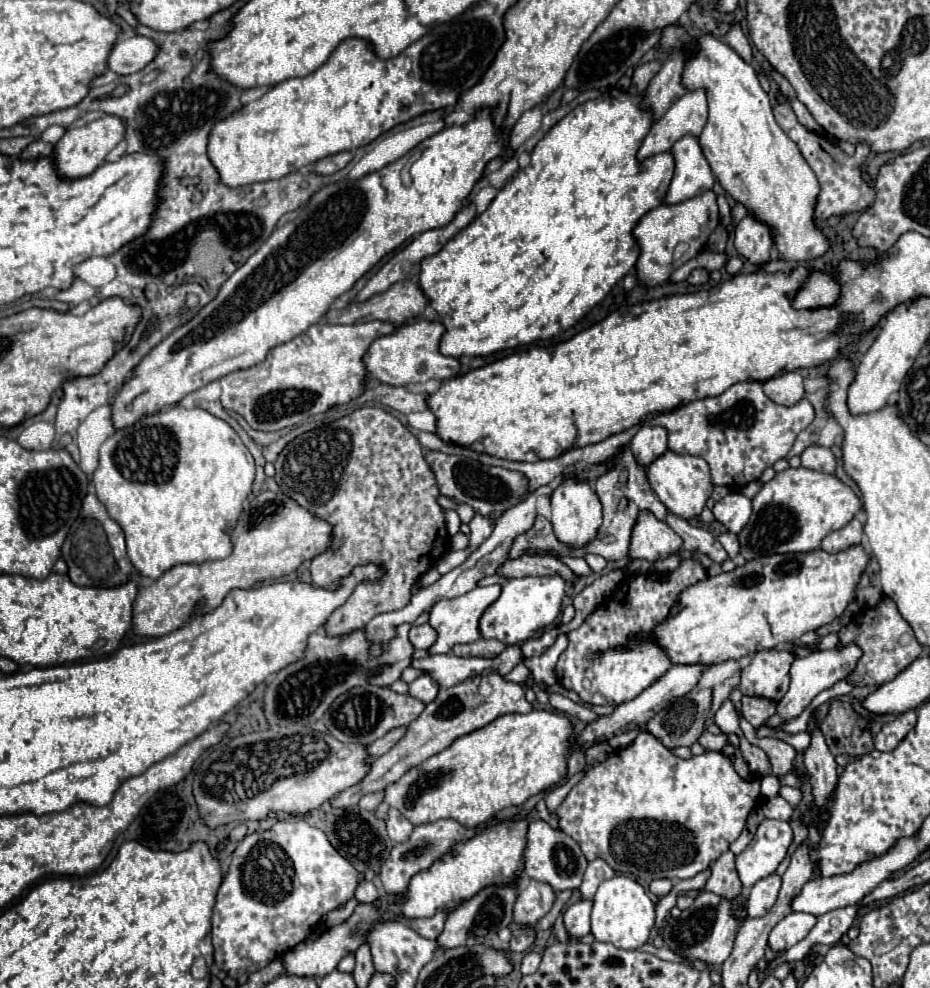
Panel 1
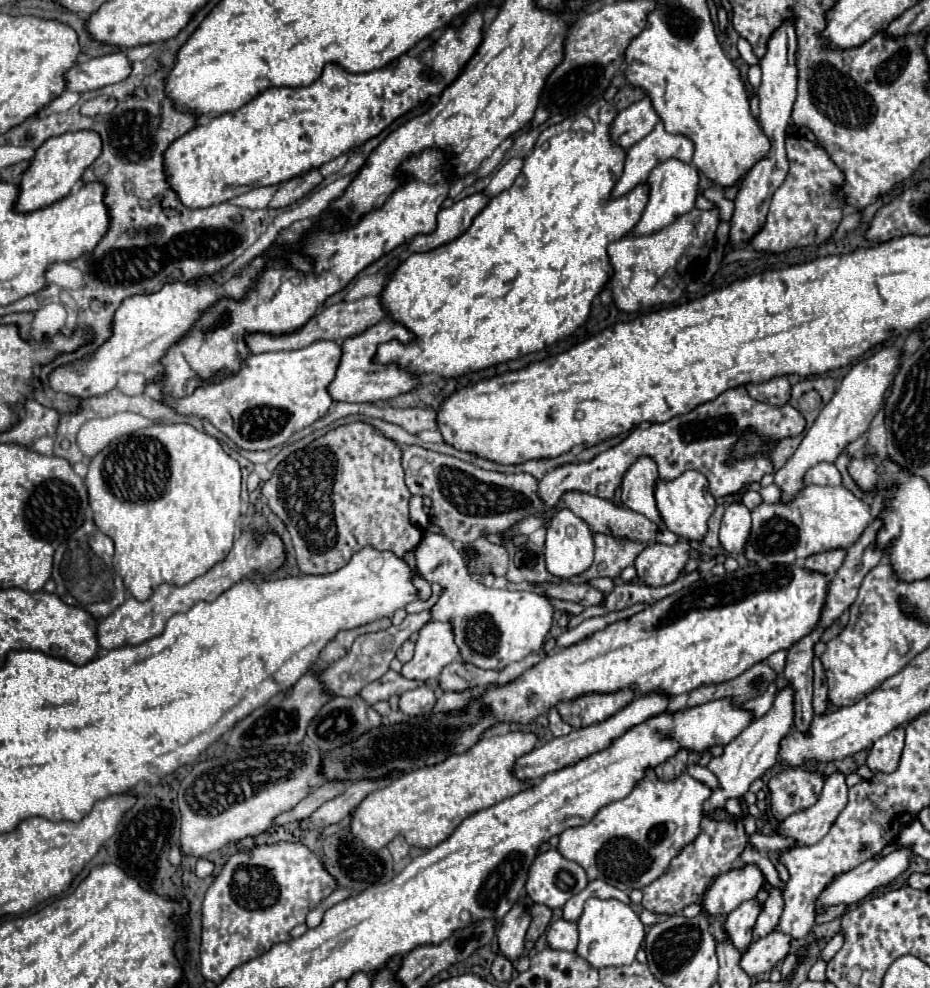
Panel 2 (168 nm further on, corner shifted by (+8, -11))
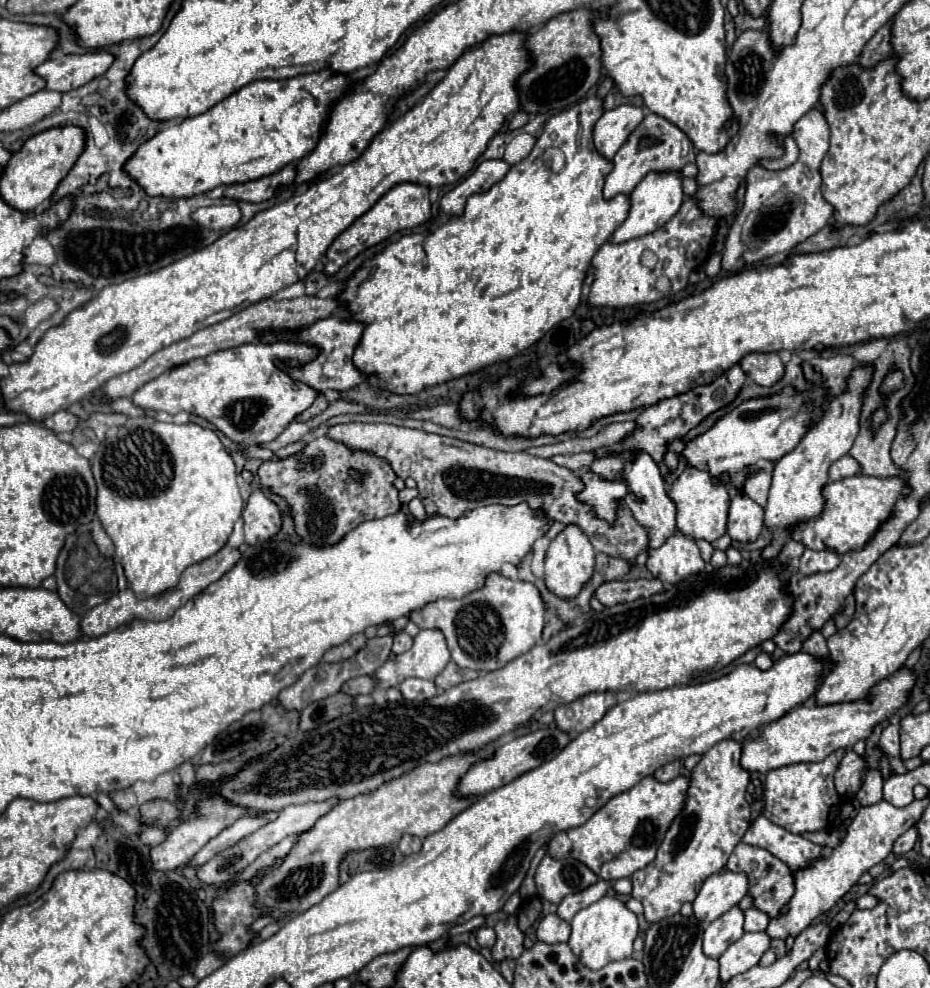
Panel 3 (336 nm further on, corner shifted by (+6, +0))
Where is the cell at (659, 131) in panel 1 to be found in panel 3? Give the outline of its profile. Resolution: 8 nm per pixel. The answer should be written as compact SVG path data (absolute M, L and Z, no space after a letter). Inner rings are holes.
M648 112L646 118L642 120L642 124L628 136L628 140L624 142L624 146L616 152L616 156L612 158L614 168L612 172L606 176L606 184L604 184L604 198L610 200L616 194L630 194L636 184L648 174L648 172L678 172L682 170L686 164L696 160L696 148L690 142L690 138L672 122L668 122L666 118Z

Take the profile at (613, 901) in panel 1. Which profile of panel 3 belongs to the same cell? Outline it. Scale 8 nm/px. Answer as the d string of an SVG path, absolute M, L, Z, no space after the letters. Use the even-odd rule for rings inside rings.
M604 896L598 902L582 908L570 922L572 934L568 946L586 964L590 970L600 970L608 962L628 958L632 954L634 938L638 936L638 918L632 910L626 908L624 900L618 896Z

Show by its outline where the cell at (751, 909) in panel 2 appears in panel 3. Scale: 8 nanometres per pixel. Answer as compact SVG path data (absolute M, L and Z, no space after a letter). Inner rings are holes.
M740 906L730 908L724 916L716 918L704 932L704 954L718 958L728 944L734 944L744 936L744 912Z

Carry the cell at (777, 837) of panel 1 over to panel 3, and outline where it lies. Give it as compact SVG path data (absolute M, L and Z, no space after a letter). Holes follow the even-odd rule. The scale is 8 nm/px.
M716 872L706 878L694 904L694 914L704 924L710 924L748 894L748 876L744 872Z

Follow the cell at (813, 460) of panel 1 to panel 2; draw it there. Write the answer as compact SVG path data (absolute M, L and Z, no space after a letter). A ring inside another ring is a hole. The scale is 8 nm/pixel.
M818 463L806 473L806 483L816 483L816 485L840 485L842 475L832 463Z

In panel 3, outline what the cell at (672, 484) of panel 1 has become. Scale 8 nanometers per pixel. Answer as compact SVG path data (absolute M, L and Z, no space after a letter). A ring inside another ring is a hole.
M688 466L672 482L672 486L668 490L668 498L676 504L676 528L684 536L690 536L694 540L704 538L708 542L714 542L716 538L720 538L726 532L726 516L728 516L730 496L726 492L726 486L712 480L712 476L708 476L708 472Z

